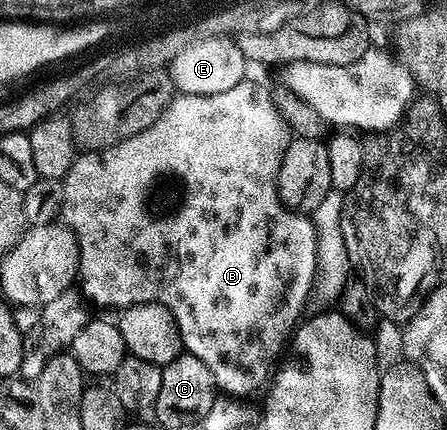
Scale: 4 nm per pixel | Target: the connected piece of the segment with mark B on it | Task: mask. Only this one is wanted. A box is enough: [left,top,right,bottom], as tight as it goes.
[61,78,319,398]

